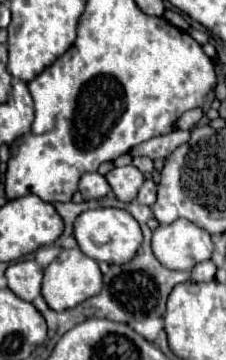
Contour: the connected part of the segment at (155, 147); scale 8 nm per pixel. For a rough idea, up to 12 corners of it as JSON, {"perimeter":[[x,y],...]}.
{"perimeter":[[171,131],[139,143],[129,153],[165,159],[189,139],[189,131]]}

